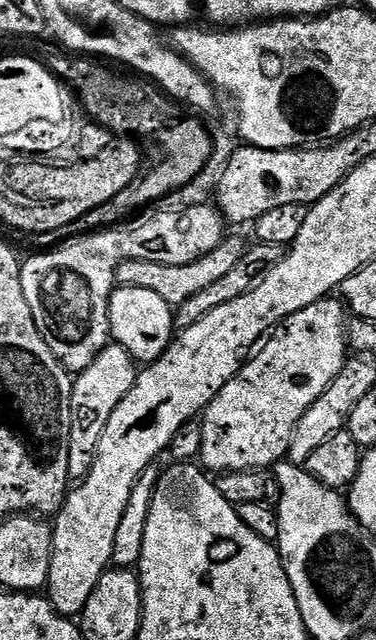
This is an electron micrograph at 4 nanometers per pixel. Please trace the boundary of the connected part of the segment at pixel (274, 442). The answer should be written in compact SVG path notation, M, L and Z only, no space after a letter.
M332 300L314 303L280 322L254 355L245 360L234 379L230 379L230 383L226 383L226 387L222 387L205 407L200 421L202 447L198 461L209 474L237 473L247 469L271 470L287 458L298 419L306 415L310 403L314 403L314 399L318 399L318 395L322 395L322 391L326 391L326 387L330 387L333 379L343 371L350 353L345 306L339 300Z

